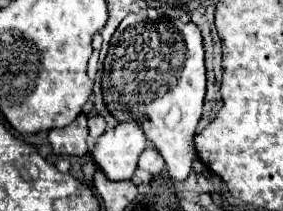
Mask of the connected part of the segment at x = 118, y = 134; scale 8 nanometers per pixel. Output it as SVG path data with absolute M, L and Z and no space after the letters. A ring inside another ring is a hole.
M129 121L105 131L91 149L91 157L107 179L125 181L133 177L137 159L145 147L147 139L143 137L141 127L135 121Z

